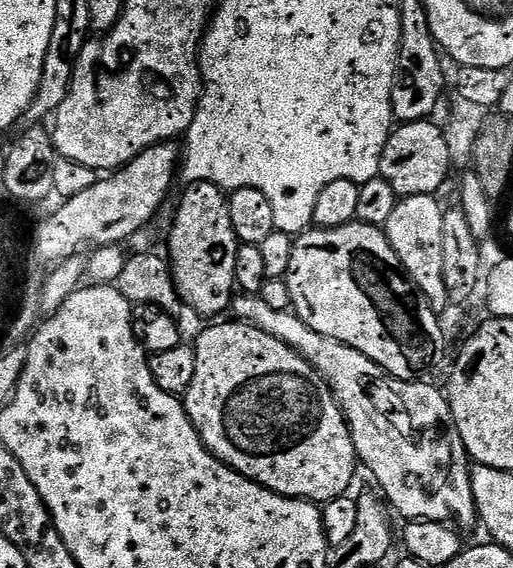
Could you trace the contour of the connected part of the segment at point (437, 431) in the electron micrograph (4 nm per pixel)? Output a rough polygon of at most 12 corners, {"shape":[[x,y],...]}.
{"shape":[[295,312],[239,320],[324,376],[359,464],[414,521],[477,524],[441,390],[400,381]]}

